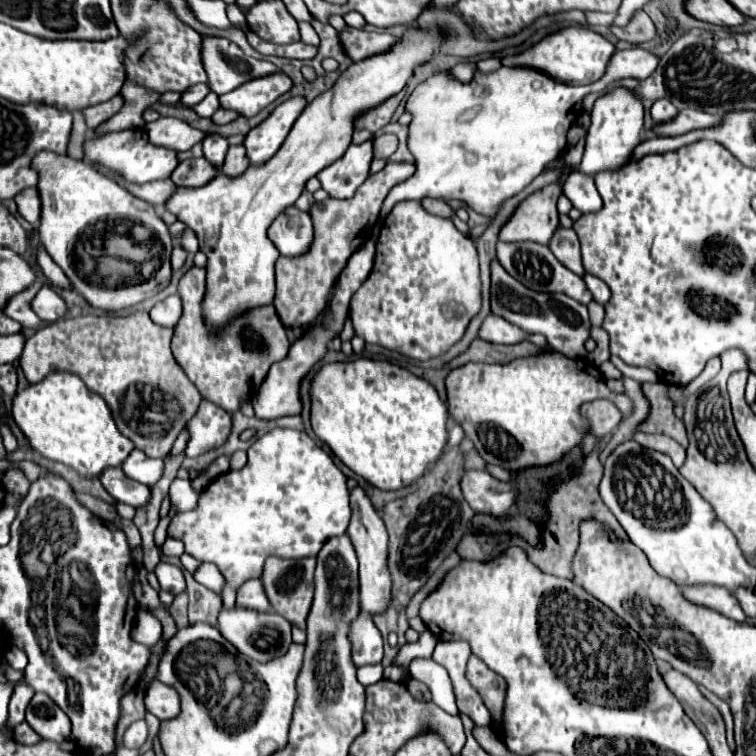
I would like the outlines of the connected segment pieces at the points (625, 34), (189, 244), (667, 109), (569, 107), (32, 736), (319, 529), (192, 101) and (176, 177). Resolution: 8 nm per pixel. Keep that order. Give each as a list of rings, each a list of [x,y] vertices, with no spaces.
[[[636,10],[630,24],[626,24],[624,28],[610,26],[610,30],[616,34],[616,38],[632,42],[632,44],[646,42],[646,40],[652,40],[656,36],[656,28],[644,10]]]
[[[186,228],[186,230],[182,232],[182,236],[180,236],[180,246],[182,246],[186,252],[190,252],[190,254],[196,254],[196,252],[198,252],[198,238],[196,238],[196,234],[194,234],[192,228]]]
[[[668,98],[656,100],[656,102],[652,104],[652,108],[650,108],[650,116],[652,116],[654,122],[666,122],[668,118],[674,118],[676,112],[678,112],[676,106],[672,106],[672,102],[670,102]]]
[[[630,48],[616,50],[604,76],[588,86],[568,86],[538,70],[508,66],[488,74],[474,70],[474,78],[468,84],[458,82],[450,70],[432,74],[406,100],[406,112],[412,116],[408,124],[408,150],[416,158],[416,172],[386,196],[380,218],[384,220],[400,200],[422,200],[426,196],[464,200],[478,214],[494,216],[500,202],[518,194],[548,162],[562,154],[566,132],[580,118],[588,94],[602,92],[622,78],[644,80],[656,66],[658,58],[654,54]]]
[[[22,722],[14,728],[14,740],[20,744],[38,744],[42,738],[28,726],[28,722]]]
[[[276,428],[268,434],[264,434],[262,438],[258,438],[250,448],[248,448],[248,462],[242,470],[230,470],[226,474],[220,474],[218,478],[214,478],[198,496],[198,504],[194,510],[182,512],[182,514],[174,514],[168,526],[168,536],[170,538],[178,538],[184,542],[184,552],[188,552],[194,558],[200,558],[204,562],[212,562],[218,566],[218,570],[222,572],[226,584],[222,590],[222,604],[224,608],[234,608],[234,598],[236,598],[236,590],[242,582],[250,580],[250,578],[260,578],[262,574],[262,566],[264,560],[268,556],[278,556],[278,558],[306,558],[306,556],[316,556],[320,552],[320,548],[324,546],[324,542],[328,542],[334,536],[340,536],[346,532],[350,522],[350,498],[348,498],[348,486],[346,486],[346,476],[336,468],[336,464],[332,462],[332,458],[306,434],[306,432],[298,432],[298,430],[282,430]]]
[[[206,84],[190,86],[186,92],[182,92],[180,102],[182,102],[184,106],[196,106],[196,102],[200,102],[208,92],[210,92],[210,90],[208,90],[208,86],[206,86]]]
[[[192,158],[178,164],[178,168],[172,172],[172,182],[176,186],[196,188],[208,184],[218,174],[218,168],[210,164],[206,158]]]

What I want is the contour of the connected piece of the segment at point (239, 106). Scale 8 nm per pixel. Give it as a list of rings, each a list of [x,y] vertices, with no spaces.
[[[274,72],[250,82],[244,82],[236,90],[224,94],[224,108],[232,108],[240,112],[242,116],[254,116],[268,104],[272,104],[278,96],[288,92],[292,88],[292,82],[286,74]]]

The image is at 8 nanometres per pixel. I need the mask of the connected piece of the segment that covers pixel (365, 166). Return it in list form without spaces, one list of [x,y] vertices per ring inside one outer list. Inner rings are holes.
[[[370,140],[358,146],[350,144],[340,160],[336,160],[332,166],[324,168],[318,174],[318,180],[332,198],[352,198],[356,188],[368,178],[370,162],[372,162]]]

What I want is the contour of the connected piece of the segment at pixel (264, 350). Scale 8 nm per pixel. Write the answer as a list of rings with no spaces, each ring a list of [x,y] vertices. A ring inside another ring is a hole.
[[[192,266],[178,284],[182,298],[182,316],[174,328],[172,354],[186,376],[196,384],[204,400],[210,400],[226,412],[236,412],[242,400],[250,400],[264,382],[270,366],[282,360],[290,350],[286,330],[274,306],[260,306],[234,318],[216,338],[210,336],[210,326],[200,318],[200,306],[206,290],[206,270]]]

